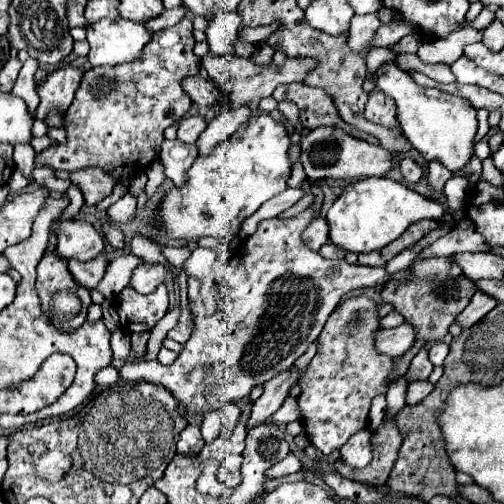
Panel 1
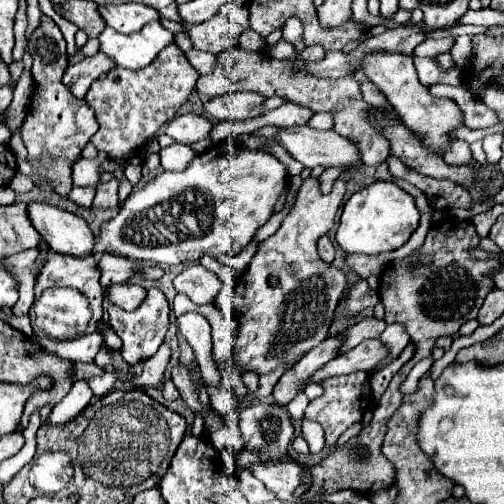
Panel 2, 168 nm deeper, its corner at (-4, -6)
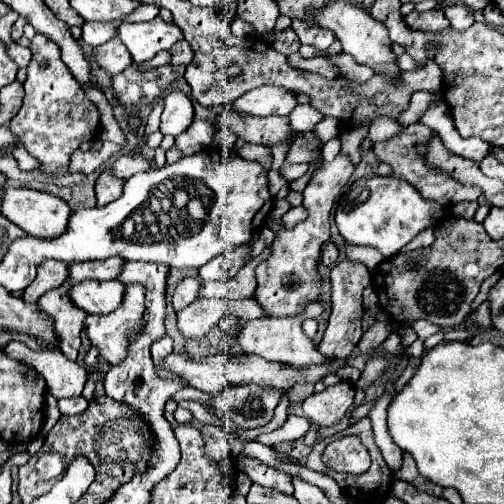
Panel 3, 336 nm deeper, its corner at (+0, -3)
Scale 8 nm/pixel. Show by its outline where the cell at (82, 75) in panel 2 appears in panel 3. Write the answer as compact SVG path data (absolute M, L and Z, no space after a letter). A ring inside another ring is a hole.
M116 38L102 44L102 46L96 46L92 56L110 76L114 76L116 72L122 72L124 66L128 66L132 62L124 44L120 44L120 40L116 40Z

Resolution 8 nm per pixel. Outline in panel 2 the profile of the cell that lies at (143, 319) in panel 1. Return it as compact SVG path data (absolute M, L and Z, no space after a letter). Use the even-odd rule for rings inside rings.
M156 287L148 289L148 295L146 295L144 303L140 303L140 307L134 309L134 311L122 311L122 309L112 305L108 309L108 313L110 313L112 329L116 331L116 335L124 343L122 345L122 353L120 353L124 363L136 365L142 359L148 359L148 357L152 357L158 351L158 347L162 345L164 335L168 331L168 313L170 313L168 301L166 301L166 297L164 297L164 293L160 289L156 289Z

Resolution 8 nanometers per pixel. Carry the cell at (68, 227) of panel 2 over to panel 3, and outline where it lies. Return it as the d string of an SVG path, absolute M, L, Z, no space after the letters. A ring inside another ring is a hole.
M6 186L4 188L2 214L8 216L8 220L12 220L16 226L20 226L26 234L42 238L42 240L52 240L52 238L58 238L66 232L72 210L68 208L68 204L64 200L60 200L52 194L30 190L30 188L10 188L10 186Z

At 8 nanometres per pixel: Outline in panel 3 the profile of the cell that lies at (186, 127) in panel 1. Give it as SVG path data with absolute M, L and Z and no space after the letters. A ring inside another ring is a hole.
M170 92L164 98L164 112L160 132L178 136L194 122L194 106L192 100L184 92Z

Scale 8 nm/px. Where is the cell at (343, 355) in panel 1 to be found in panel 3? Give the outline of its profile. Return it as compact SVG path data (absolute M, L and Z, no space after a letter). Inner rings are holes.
M348 380L326 386L324 392L312 394L302 402L304 416L320 428L332 428L346 416L348 408L354 404L354 394L354 384Z

